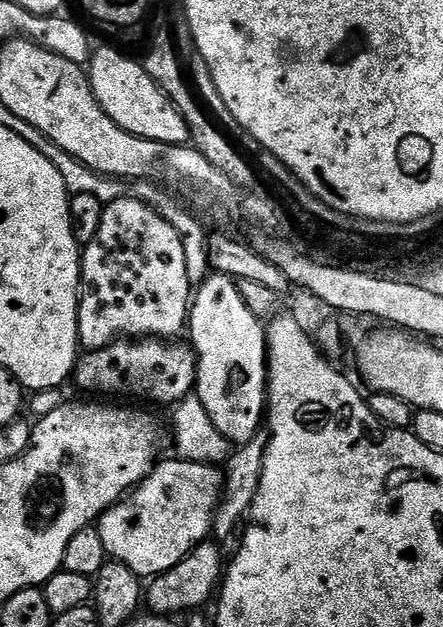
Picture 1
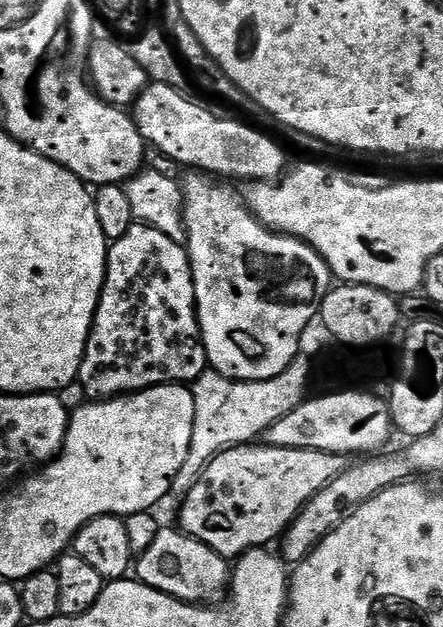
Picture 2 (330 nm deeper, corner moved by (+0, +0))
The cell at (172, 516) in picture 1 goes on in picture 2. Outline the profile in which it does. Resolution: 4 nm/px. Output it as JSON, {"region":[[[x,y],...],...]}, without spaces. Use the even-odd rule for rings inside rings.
{"region":[[[263,442],[241,444],[217,456],[179,505],[179,527],[186,534],[206,542],[210,550],[229,558],[239,558],[252,548],[279,541],[296,516],[346,467],[343,456],[318,450],[275,448]]]}

